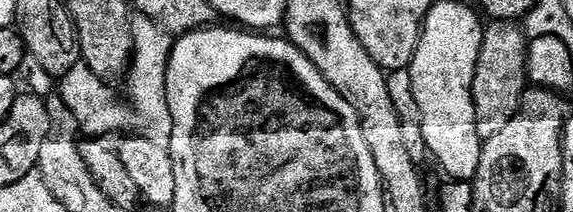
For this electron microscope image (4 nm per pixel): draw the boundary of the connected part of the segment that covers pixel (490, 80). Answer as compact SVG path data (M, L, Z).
M491 20L484 27L481 54L477 58L473 78L473 102L477 114L477 134L484 141L493 138L519 113L523 94L528 91L527 45L529 36L510 20Z

